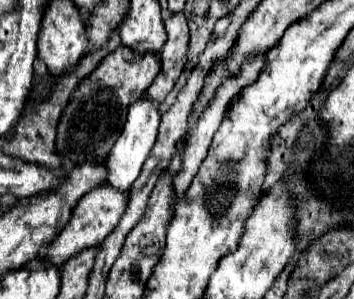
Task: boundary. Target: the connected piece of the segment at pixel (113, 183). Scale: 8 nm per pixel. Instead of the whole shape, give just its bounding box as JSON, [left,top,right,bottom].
[105,98,159,192]

